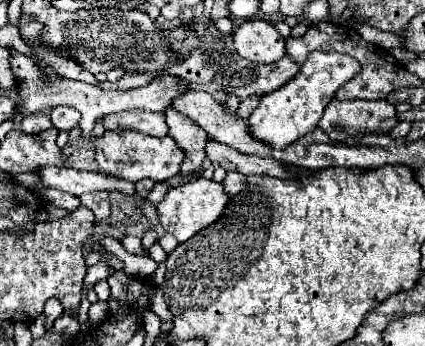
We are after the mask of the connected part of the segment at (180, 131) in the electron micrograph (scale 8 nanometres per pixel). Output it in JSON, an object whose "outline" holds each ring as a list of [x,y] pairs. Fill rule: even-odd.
{"outline":[[[169,107],[169,111],[165,111],[165,117],[167,117],[167,125],[169,125],[169,135],[175,139],[175,143],[181,149],[185,149],[185,161],[181,163],[181,173],[187,175],[187,173],[199,169],[205,159],[207,133],[197,123],[193,123],[187,115],[175,111],[173,107]]]}

